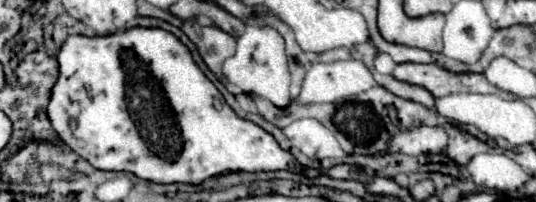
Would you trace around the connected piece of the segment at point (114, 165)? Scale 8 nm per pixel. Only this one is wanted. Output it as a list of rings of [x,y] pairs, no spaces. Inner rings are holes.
[[[130,28],[102,38],[68,36],[58,64],[60,78],[52,88],[48,116],[58,136],[98,170],[124,170],[156,184],[202,184],[212,176],[230,172],[296,172],[298,168],[296,158],[282,150],[272,134],[236,116],[218,88],[196,66],[190,50],[166,30]]]

